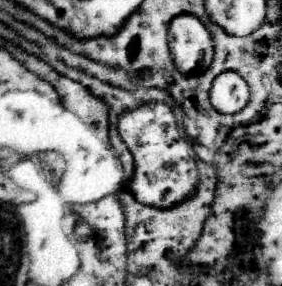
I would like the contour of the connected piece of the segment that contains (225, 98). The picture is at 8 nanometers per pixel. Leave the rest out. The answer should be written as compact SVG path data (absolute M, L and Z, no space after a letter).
M233 70L219 74L213 80L209 93L209 100L213 108L221 114L235 114L243 110L251 94L247 82Z

